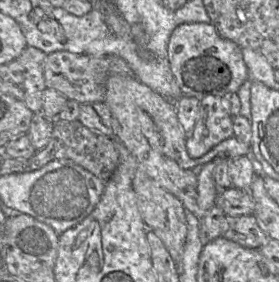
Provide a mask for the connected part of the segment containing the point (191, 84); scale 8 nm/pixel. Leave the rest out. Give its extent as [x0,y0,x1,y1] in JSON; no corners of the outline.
[167,23,248,101]

